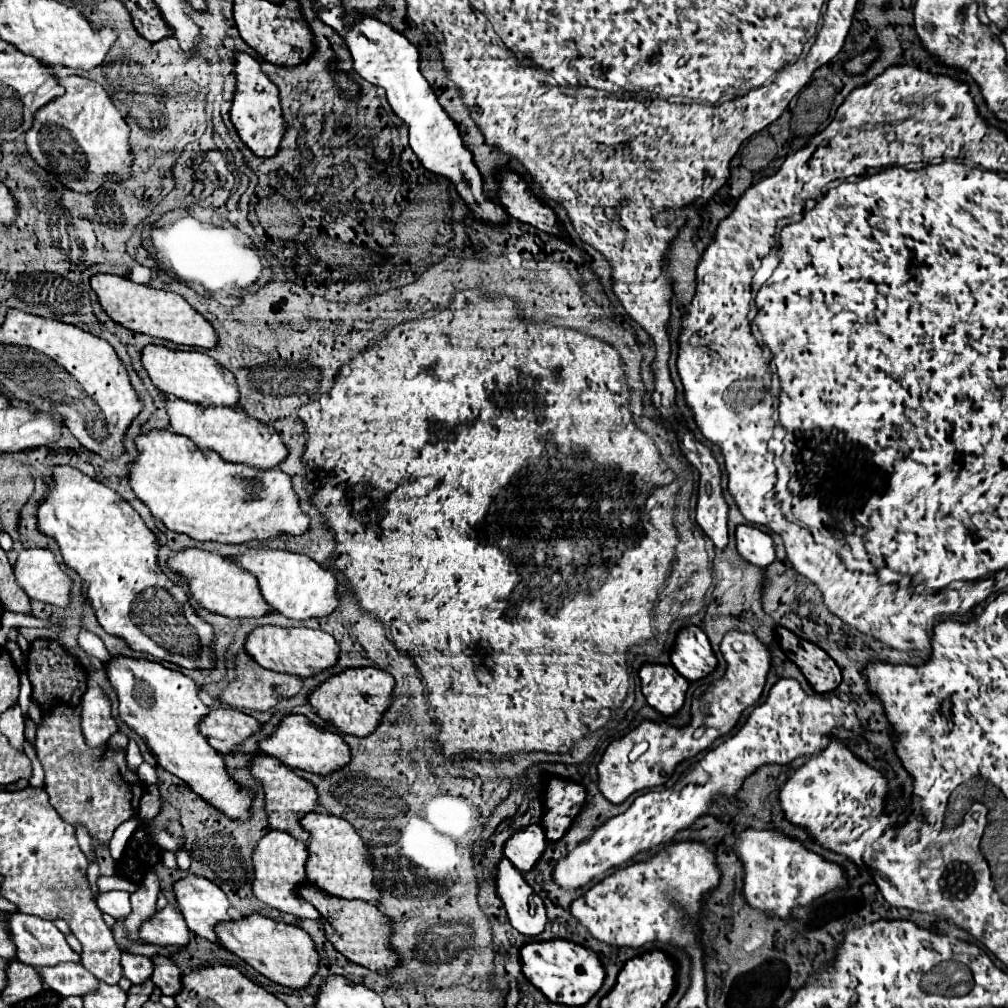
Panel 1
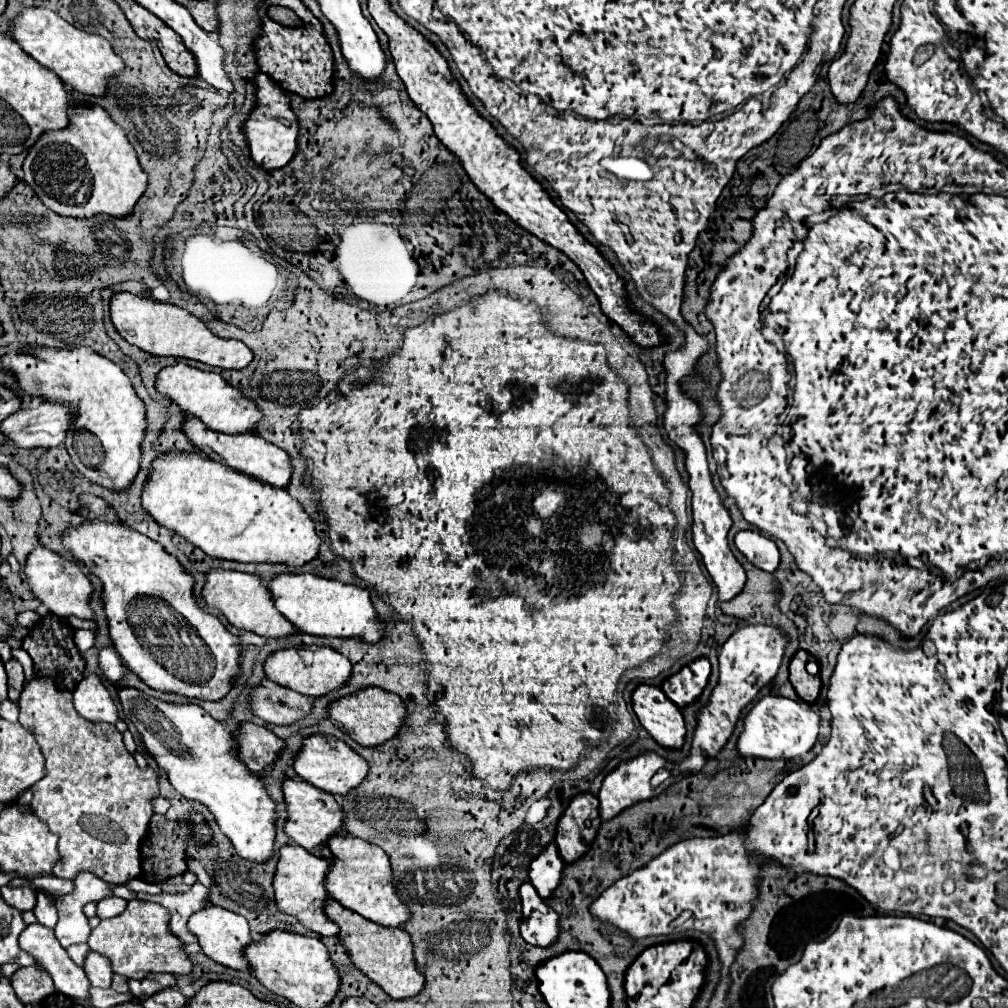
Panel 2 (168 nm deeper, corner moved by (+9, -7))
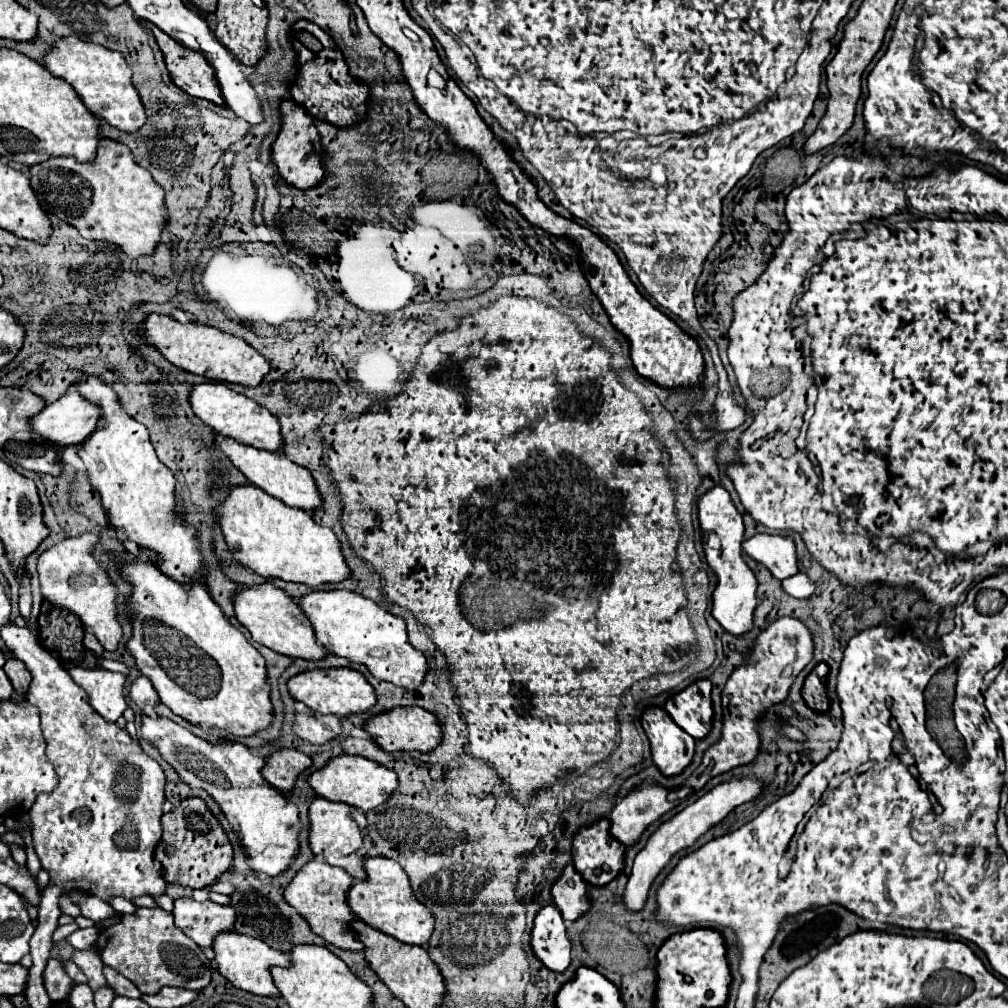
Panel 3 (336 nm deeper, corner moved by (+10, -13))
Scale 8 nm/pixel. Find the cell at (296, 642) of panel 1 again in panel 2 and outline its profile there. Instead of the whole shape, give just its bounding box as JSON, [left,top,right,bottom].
[264,646,352,696]

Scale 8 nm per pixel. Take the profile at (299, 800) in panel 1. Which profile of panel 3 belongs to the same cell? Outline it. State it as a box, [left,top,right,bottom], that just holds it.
[309,798,373,880]

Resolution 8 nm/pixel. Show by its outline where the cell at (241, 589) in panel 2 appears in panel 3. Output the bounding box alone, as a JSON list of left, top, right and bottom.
[235,584,327,660]

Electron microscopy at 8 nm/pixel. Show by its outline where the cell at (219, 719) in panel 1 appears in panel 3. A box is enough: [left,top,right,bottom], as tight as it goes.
[263,750,313,794]

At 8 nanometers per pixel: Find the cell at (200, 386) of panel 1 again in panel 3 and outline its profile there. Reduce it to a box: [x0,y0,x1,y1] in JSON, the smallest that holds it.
[191,384,283,452]

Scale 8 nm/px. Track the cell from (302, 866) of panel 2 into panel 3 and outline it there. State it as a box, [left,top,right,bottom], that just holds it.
[285,860,365,952]

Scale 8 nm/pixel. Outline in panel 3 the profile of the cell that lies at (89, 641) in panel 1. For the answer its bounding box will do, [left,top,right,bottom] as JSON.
[129,676,161,706]

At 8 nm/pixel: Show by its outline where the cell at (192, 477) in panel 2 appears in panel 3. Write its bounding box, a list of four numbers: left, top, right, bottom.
[217,484,351,588]

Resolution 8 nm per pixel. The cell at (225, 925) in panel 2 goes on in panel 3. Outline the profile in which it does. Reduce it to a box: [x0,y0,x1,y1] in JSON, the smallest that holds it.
[213,932,291,996]

